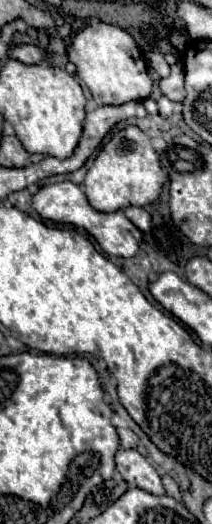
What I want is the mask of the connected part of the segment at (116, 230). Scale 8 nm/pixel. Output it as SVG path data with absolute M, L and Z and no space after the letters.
M63 181L63 183L55 183L55 185L45 185L41 187L35 195L33 195L33 207L35 211L49 221L57 221L57 223L71 223L75 227L85 229L89 235L93 235L97 239L97 243L101 245L101 249L107 255L117 255L117 257L135 257L139 251L139 243L141 243L141 231L125 217L125 213L113 211L113 213L101 213L95 211L83 189L71 181Z

